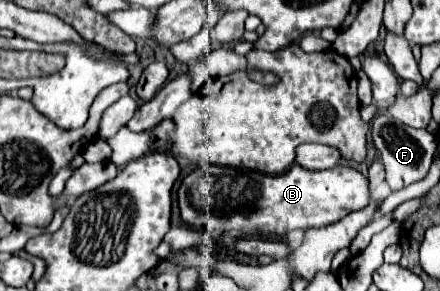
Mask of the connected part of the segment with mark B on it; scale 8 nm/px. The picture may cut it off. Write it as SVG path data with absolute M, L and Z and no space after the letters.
M202 165L182 179L178 203L182 221L190 227L212 227L216 231L246 231L264 235L284 235L292 229L324 227L340 221L346 213L368 205L368 179L346 165L324 171L310 171L292 165L282 175L262 175L250 169Z

